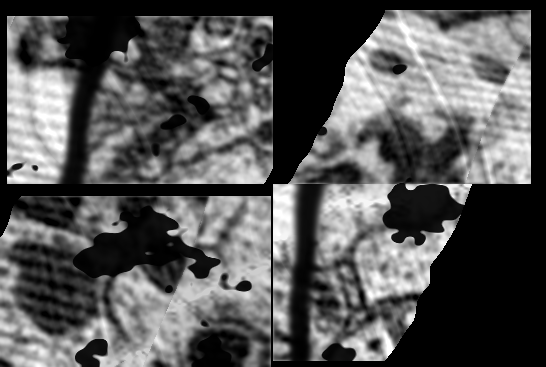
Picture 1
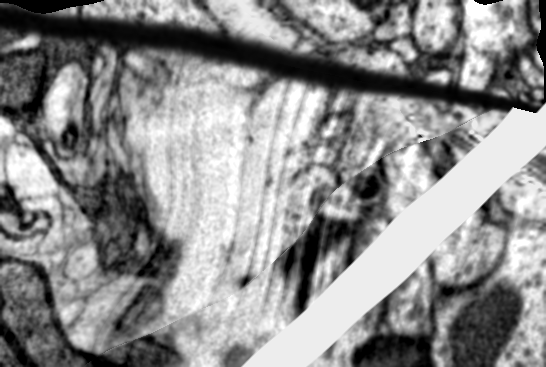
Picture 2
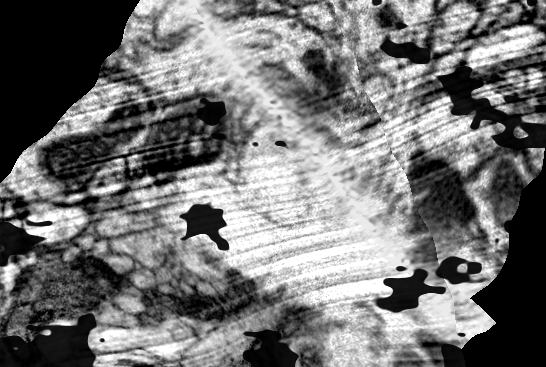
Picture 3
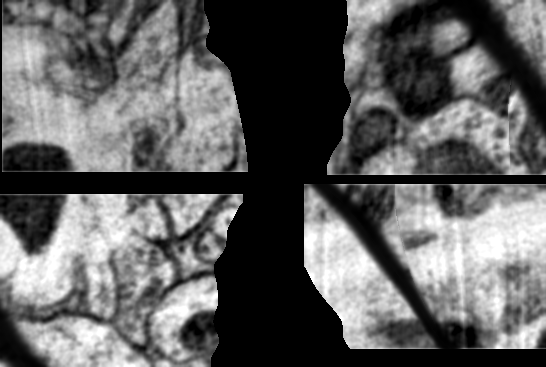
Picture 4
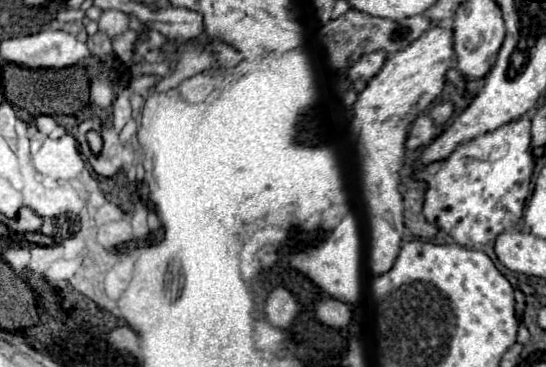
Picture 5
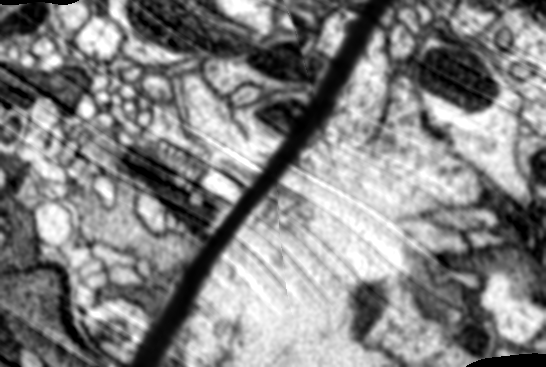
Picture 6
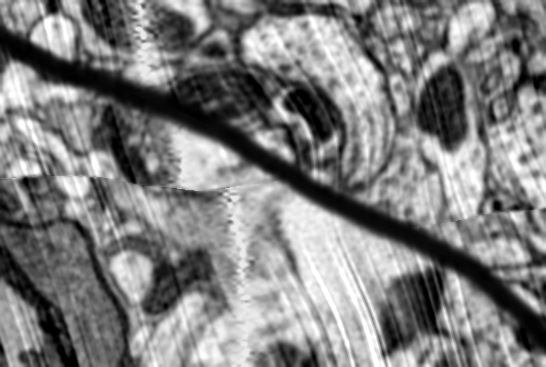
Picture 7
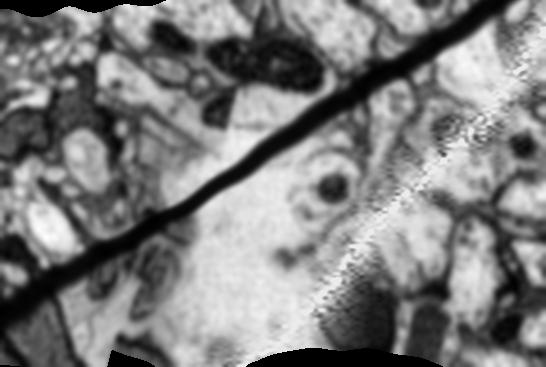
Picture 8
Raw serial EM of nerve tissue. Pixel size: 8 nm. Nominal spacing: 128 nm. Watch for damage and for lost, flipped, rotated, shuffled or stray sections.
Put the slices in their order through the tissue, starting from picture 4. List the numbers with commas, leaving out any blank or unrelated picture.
4, 5, 1, 2, 8, 3, 7, 6

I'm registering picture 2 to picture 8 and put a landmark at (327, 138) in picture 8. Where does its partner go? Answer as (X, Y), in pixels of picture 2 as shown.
(312, 152)

